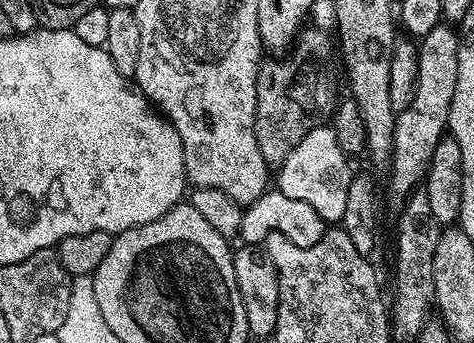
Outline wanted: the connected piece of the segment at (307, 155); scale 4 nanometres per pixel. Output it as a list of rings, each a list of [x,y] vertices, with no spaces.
[[[328,123],[319,125],[308,132],[306,139],[302,139],[302,143],[298,143],[298,147],[294,147],[283,165],[279,166],[278,192],[290,195],[290,199],[302,199],[302,203],[310,203],[310,207],[318,211],[325,223],[343,222],[346,191],[354,176],[353,170],[348,170],[348,161],[349,154],[344,153],[342,147],[338,147],[336,130]]]

